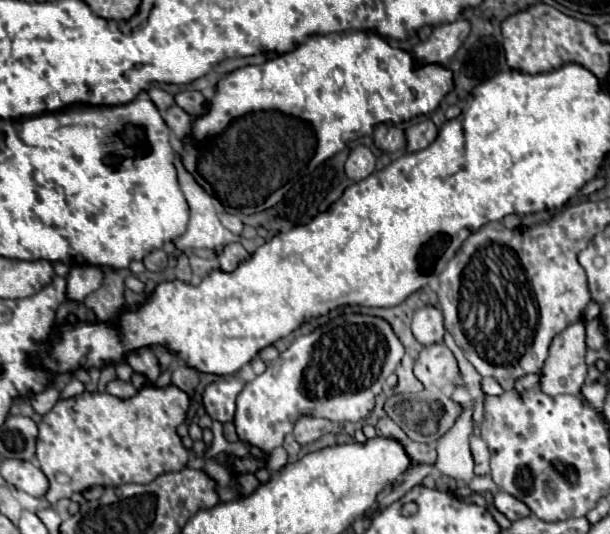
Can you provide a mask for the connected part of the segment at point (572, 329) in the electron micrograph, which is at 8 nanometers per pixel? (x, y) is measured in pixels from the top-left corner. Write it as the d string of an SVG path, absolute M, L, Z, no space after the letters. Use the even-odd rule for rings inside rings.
M575 322L555 336L549 358L541 368L541 390L549 396L581 394L581 386L587 380L585 348L583 322Z

